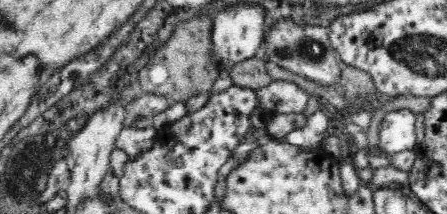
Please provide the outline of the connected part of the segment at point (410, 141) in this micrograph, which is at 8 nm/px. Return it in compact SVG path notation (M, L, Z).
M409 109L388 112L379 126L379 145L388 154L416 150L415 115Z

